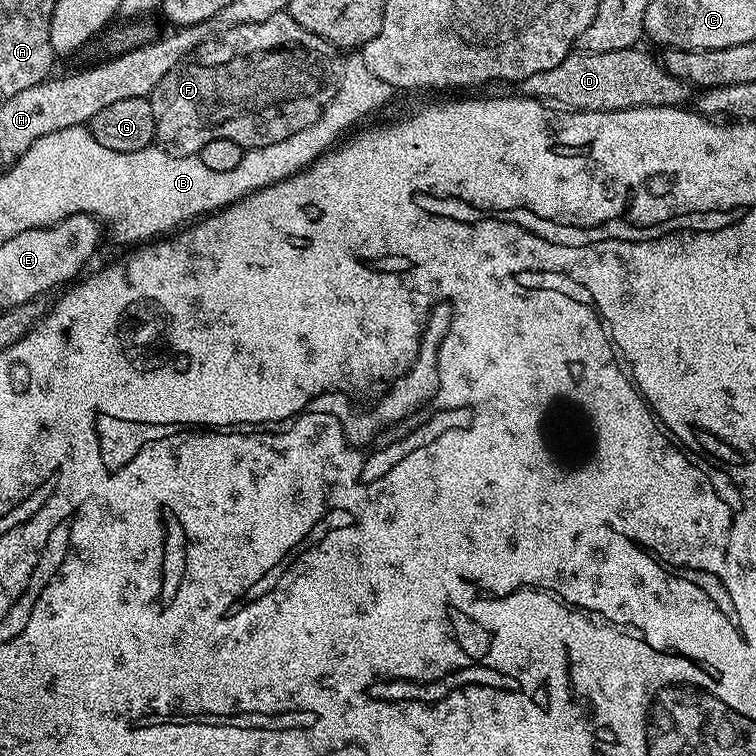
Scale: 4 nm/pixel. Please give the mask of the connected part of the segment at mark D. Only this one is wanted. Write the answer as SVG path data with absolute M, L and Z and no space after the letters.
M637 46L626 50L610 50L606 54L573 50L569 56L562 58L562 62L558 62L558 66L554 66L554 70L519 81L519 95L535 96L561 109L577 112L613 112L623 108L687 105L689 85L674 78L674 74L665 70L657 57L655 60L642 49Z

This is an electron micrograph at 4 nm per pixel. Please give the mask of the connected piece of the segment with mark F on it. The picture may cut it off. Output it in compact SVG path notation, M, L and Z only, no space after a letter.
M287 11L274 14L262 22L239 24L233 28L223 29L219 34L213 35L197 46L190 55L183 56L166 74L166 78L162 78L162 82L158 82L158 86L153 90L150 99L156 123L155 143L175 156L195 156L200 153L202 146L206 146L206 142L214 142L214 138L226 138L245 150L274 146L274 142L282 142L285 138L290 138L290 134L298 134L298 130L306 130L306 126L310 126L310 122L318 122L324 105L331 102L338 90L344 73L344 62L345 57L342 55L341 49L326 38L318 38L318 34L310 34L310 30L298 26L298 22L294 22L294 18L289 16Z

